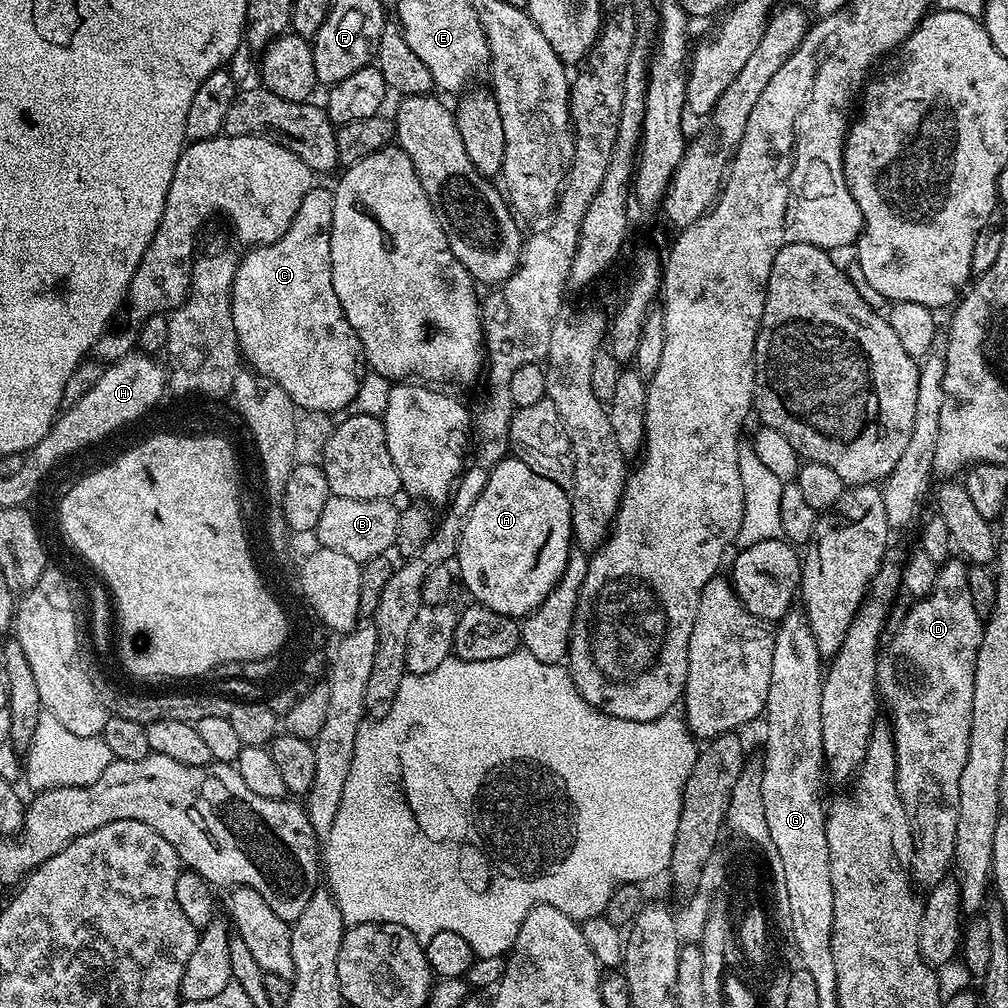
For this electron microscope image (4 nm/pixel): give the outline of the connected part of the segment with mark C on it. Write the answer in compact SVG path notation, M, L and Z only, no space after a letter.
M314 186L302 198L302 206L298 206L298 214L294 222L290 222L290 230L282 234L272 244L262 244L252 246L247 249L248 253L240 256L240 264L234 274L232 283L232 318L234 320L234 330L236 331L236 342L240 349L241 357L250 365L251 371L257 372L258 375L264 376L267 380L274 380L286 394L296 404L297 409L304 412L325 412L327 414L343 413L348 404L358 394L359 384L362 377L362 353L360 351L360 339L358 334L350 326L350 322L344 317L342 306L338 302L338 294L334 294L334 282L332 281L332 263L330 262L330 230L334 222L334 198L332 197L333 189L320 188Z

